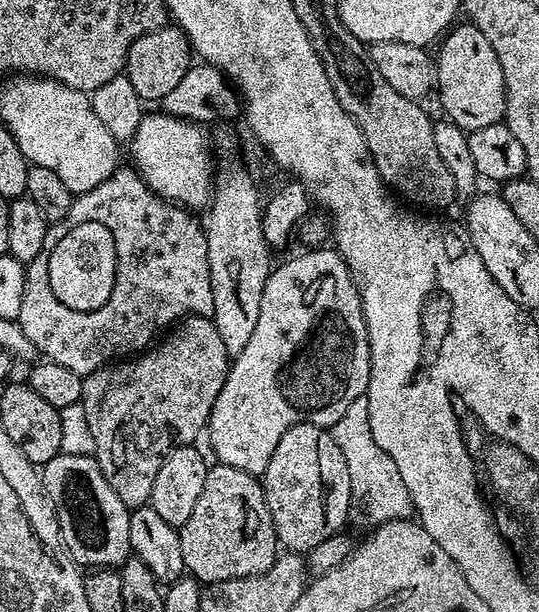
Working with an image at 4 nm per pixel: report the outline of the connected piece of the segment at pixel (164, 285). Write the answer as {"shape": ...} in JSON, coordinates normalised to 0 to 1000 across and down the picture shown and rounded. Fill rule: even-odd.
{"shape":[[[219,273],[206,288],[191,292],[191,299],[184,299],[184,306],[169,306],[169,312],[137,320],[132,345],[124,345],[119,364],[93,366],[87,391],[80,391],[80,410],[72,410],[72,417],[65,417],[65,423],[58,423],[46,435],[43,495],[35,500],[32,533],[43,547],[50,547],[50,554],[58,554],[58,560],[65,560],[78,585],[109,593],[109,600],[124,600],[156,619],[193,596],[275,572],[293,556],[291,544],[304,546],[323,528],[353,515],[393,518],[399,489],[391,475],[384,391],[375,363],[358,355],[364,353],[338,337],[293,322],[252,275]],[[171,359],[191,364],[212,386],[217,441],[204,487],[180,507],[156,511],[121,502],[95,475],[89,466],[89,420],[130,369],[167,364]]]}

